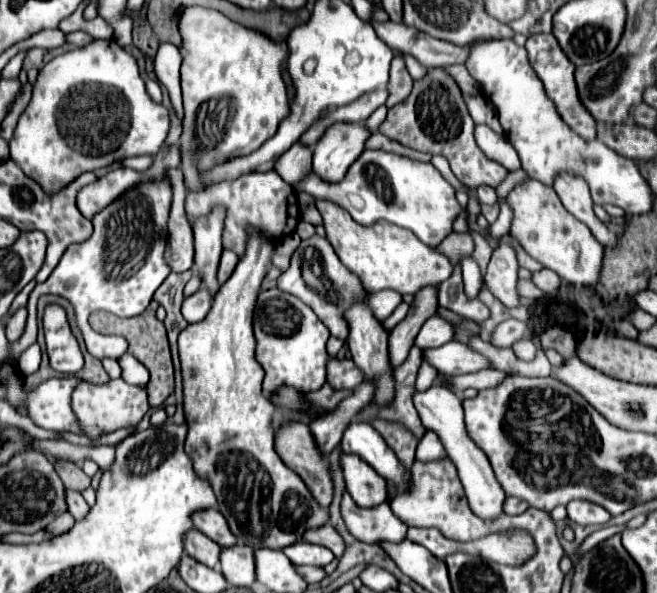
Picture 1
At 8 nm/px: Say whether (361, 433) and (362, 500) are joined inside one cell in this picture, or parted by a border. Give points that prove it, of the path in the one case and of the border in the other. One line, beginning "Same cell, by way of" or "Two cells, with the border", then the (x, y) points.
Two cells, with the border (343, 453), (360, 458), (364, 463), (367, 463), (367, 466), (371, 467), (371, 470), (375, 471), (375, 474), (382, 477), (387, 485), (388, 501)

